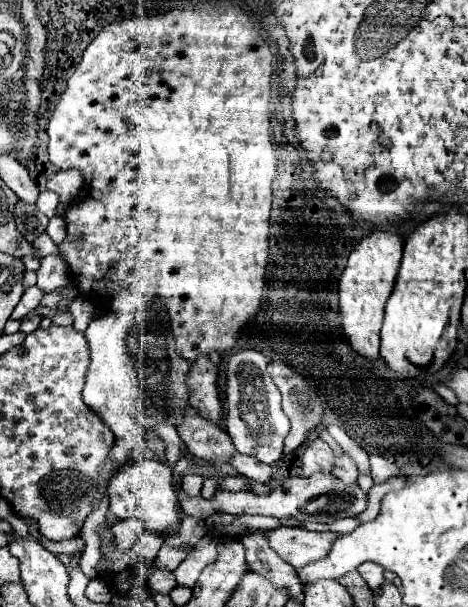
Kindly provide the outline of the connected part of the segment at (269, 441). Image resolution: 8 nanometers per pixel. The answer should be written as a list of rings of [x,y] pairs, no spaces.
[[[241,349],[229,357],[225,385],[223,385],[223,393],[225,393],[223,399],[225,399],[225,411],[227,411],[225,425],[227,425],[227,433],[233,439],[235,449],[239,453],[253,455],[263,463],[275,463],[283,455],[283,439],[287,437],[291,425],[289,425],[287,415],[281,411],[281,393],[267,373],[267,363],[269,363],[267,357],[255,349]]]

